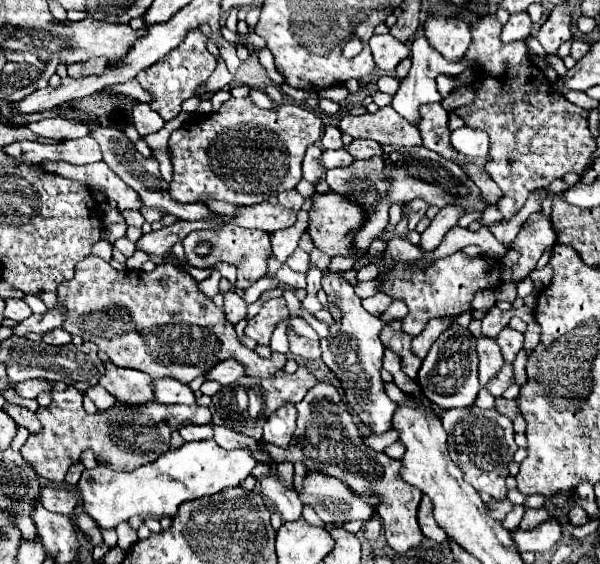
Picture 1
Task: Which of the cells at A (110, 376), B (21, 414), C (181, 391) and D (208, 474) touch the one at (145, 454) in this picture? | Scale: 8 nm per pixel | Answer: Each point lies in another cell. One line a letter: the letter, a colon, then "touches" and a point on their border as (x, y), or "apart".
A: touches (134, 404)
B: touches (39, 422)
C: touches (175, 403)
D: touches (134, 468)

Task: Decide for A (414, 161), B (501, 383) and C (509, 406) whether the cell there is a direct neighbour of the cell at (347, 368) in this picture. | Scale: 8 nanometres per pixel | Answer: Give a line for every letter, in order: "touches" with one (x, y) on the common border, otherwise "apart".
A: touches (333, 271)
B: apart
C: apart

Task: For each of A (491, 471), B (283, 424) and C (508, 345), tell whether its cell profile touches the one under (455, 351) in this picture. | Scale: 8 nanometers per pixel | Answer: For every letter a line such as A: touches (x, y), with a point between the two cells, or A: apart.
A: touches (459, 407)
B: apart
C: apart

